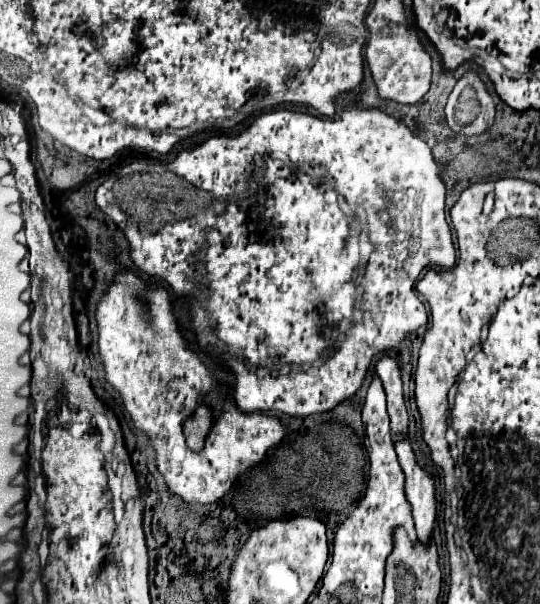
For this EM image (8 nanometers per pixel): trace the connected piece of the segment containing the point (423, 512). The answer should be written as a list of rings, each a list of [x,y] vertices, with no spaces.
[[[409,439],[399,441],[397,447],[397,457],[401,471],[405,475],[405,497],[411,505],[413,511],[413,523],[417,529],[417,537],[423,545],[429,543],[429,537],[433,533],[433,521],[435,521],[435,489],[433,489],[433,477],[423,471],[415,463],[415,453],[411,449]]]

